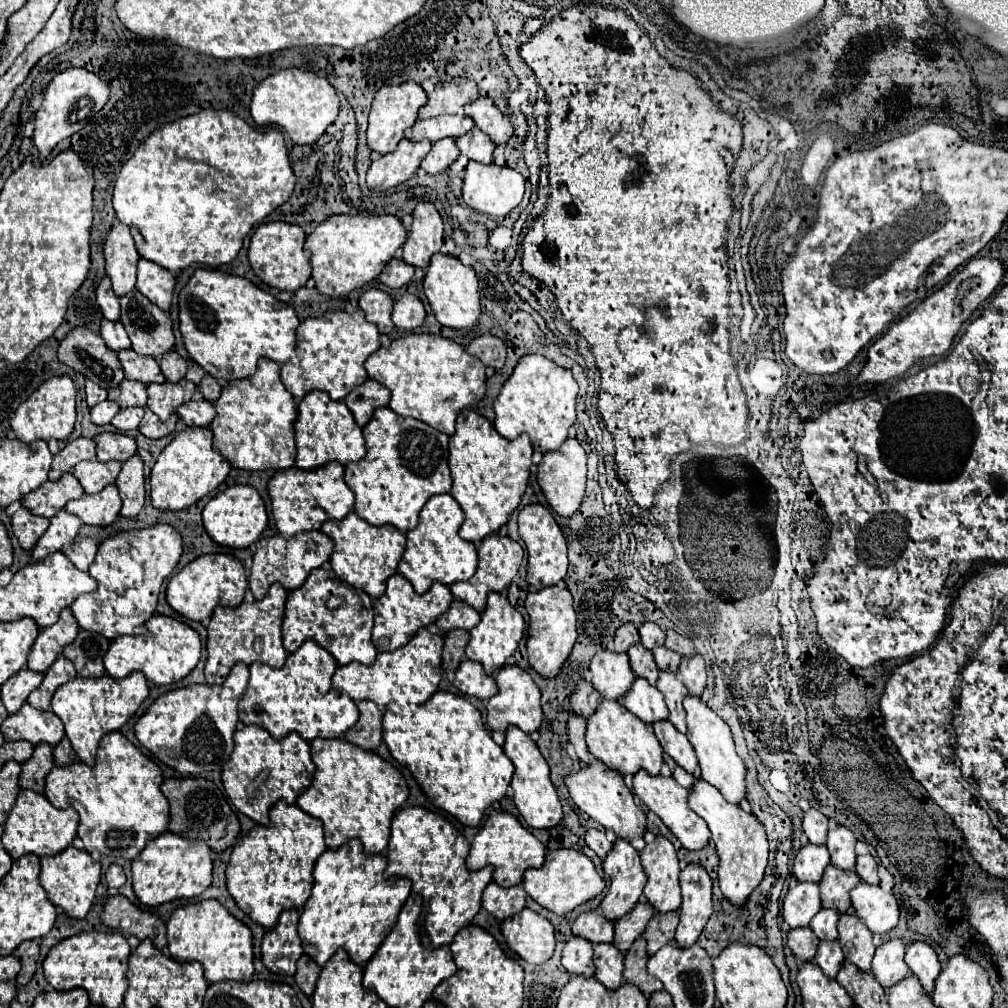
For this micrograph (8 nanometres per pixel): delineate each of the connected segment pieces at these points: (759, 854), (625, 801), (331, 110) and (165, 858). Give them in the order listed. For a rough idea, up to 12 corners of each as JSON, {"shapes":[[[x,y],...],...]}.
{"shapes":[[[697,776],[689,806],[709,824],[719,886],[743,906],[769,842],[755,814]],[[601,760],[565,776],[575,806],[617,838],[645,830],[623,776]],[[285,68],[255,86],[251,116],[313,144],[337,118],[327,78]],[[163,832],[131,866],[147,906],[211,884],[205,840]]]}

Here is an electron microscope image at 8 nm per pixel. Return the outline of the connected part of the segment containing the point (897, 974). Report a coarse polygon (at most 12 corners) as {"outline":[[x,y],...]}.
{"outline":[[891,938],[875,950],[871,970],[883,988],[909,974],[905,944]]}

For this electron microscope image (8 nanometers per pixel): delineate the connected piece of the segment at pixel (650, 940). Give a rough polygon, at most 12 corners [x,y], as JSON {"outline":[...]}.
{"outline":[[655,912],[645,928],[649,956],[675,936],[679,912]]}

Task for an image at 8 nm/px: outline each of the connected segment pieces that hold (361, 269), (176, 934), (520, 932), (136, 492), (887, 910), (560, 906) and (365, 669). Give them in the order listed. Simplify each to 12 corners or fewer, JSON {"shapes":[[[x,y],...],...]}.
{"shapes":[[[335,214],[305,240],[321,294],[375,280],[403,246],[397,216]],[[217,900],[177,908],[169,954],[207,982],[253,976],[251,930]],[[523,908],[503,920],[507,946],[529,964],[555,950],[553,924]],[[143,460],[123,462],[117,488],[121,514],[137,516],[145,500]],[[861,880],[851,890],[857,916],[873,934],[899,920],[891,892]],[[557,848],[523,886],[537,904],[565,914],[605,888],[593,862]],[[419,630],[371,666],[339,666],[351,700],[423,704],[441,680],[443,636]]]}

